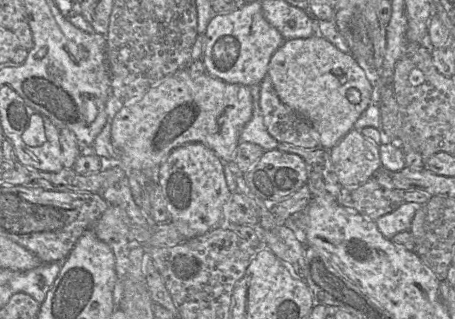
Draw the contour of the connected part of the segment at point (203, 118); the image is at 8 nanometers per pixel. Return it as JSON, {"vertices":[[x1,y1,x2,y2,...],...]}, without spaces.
{"vertices":[[179,69,117,112,111,123,111,158,120,160,126,172,141,170,150,181,157,182,157,167,173,149,186,143,201,143,210,148,223,164,227,164,237,182,236,191,243,194,257,211,260,227,269,231,283,222,272,215,269,210,271,204,265,203,250,190,244,173,234,162,240,133,252,115,249,86,227,83,206,72,192,75,187,69]]}

